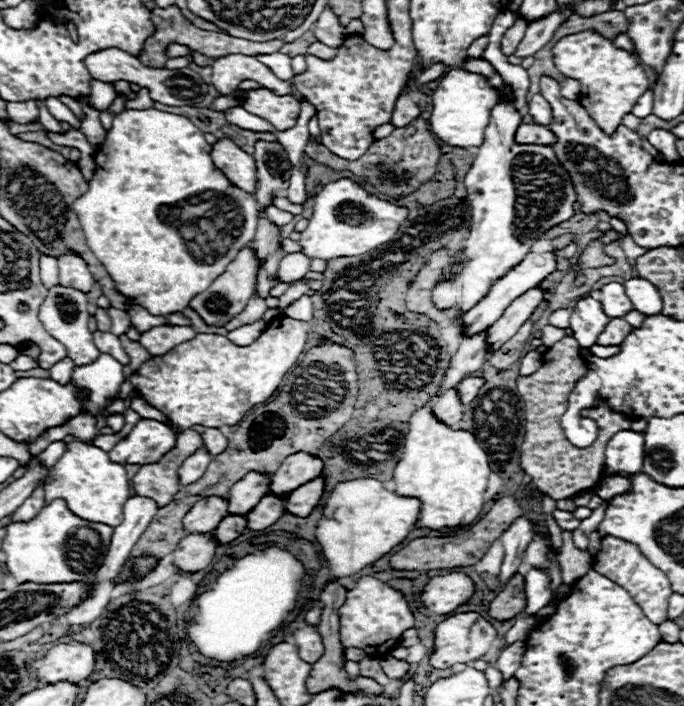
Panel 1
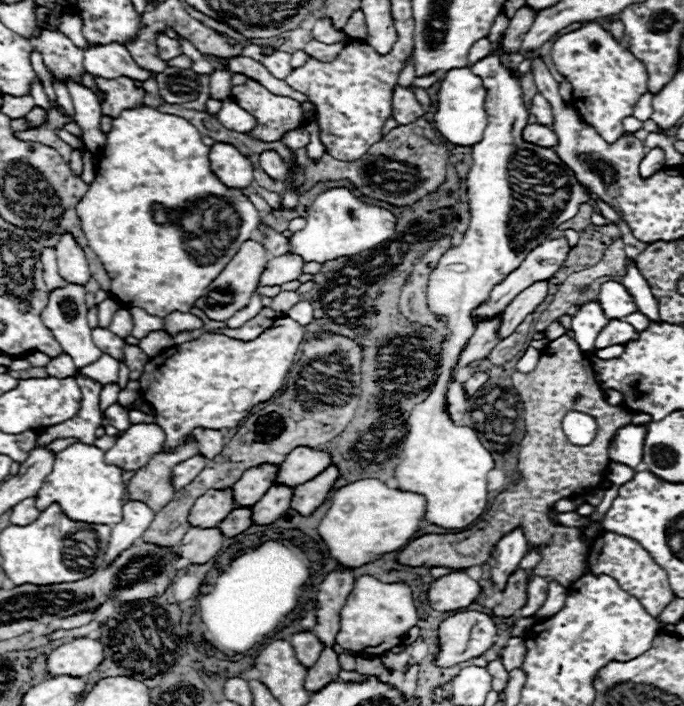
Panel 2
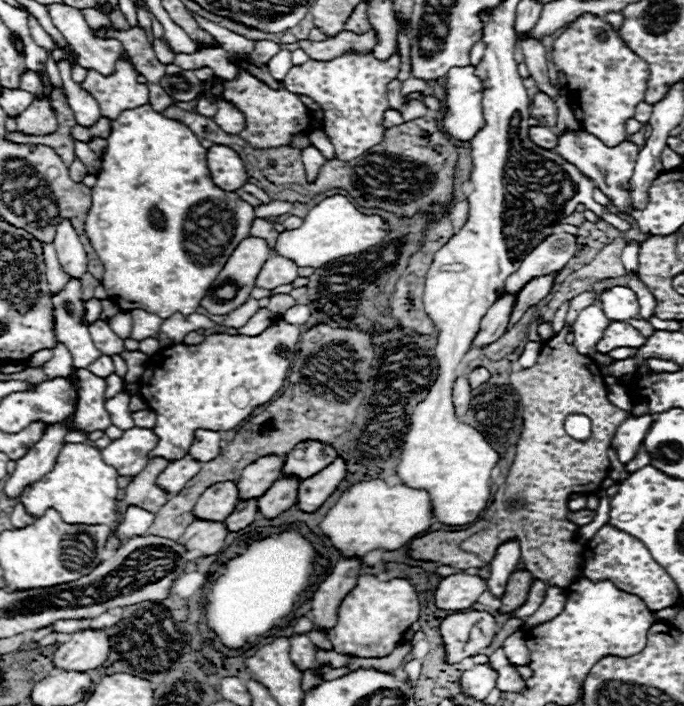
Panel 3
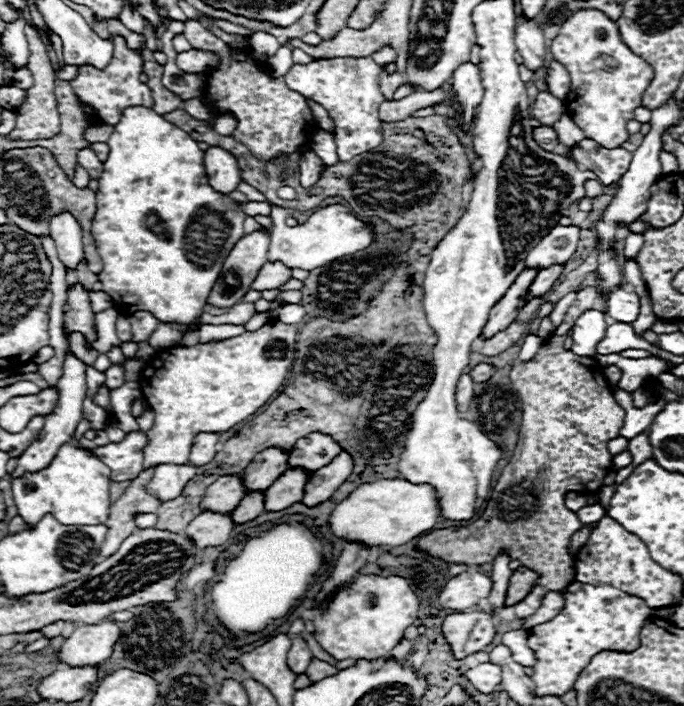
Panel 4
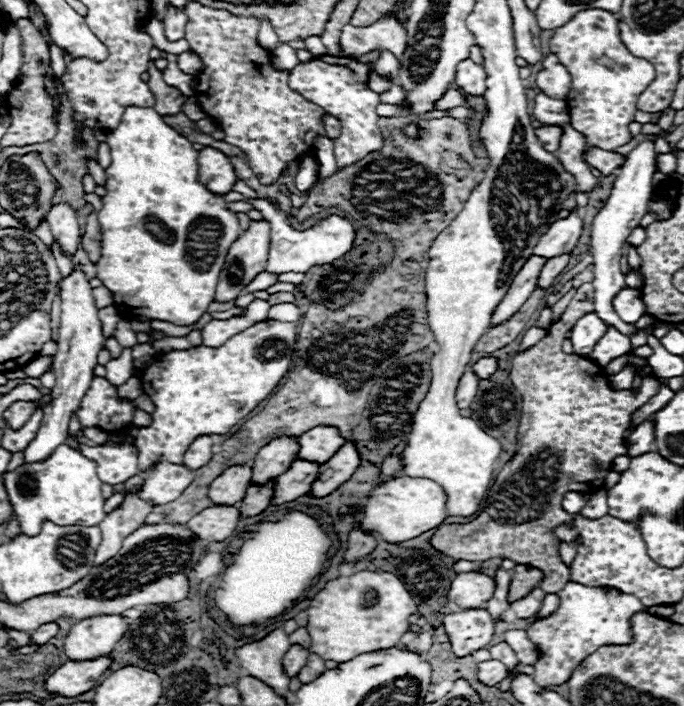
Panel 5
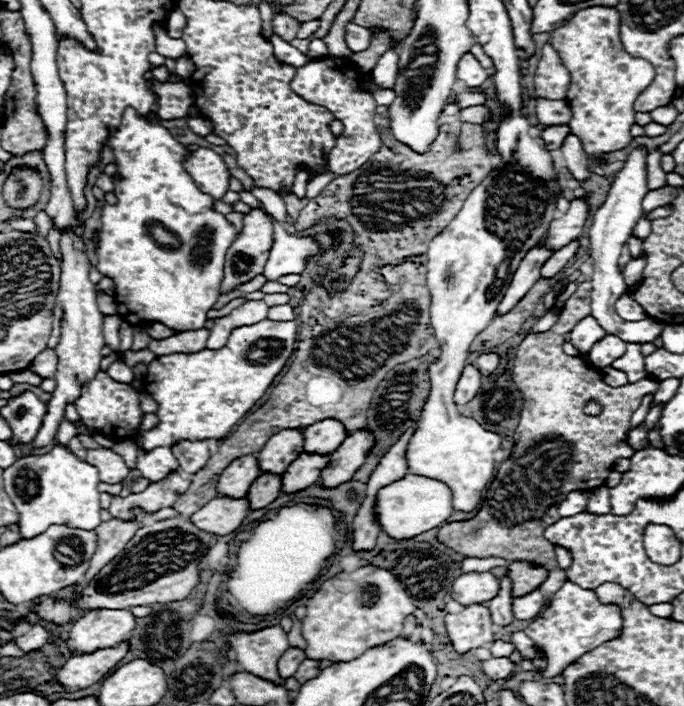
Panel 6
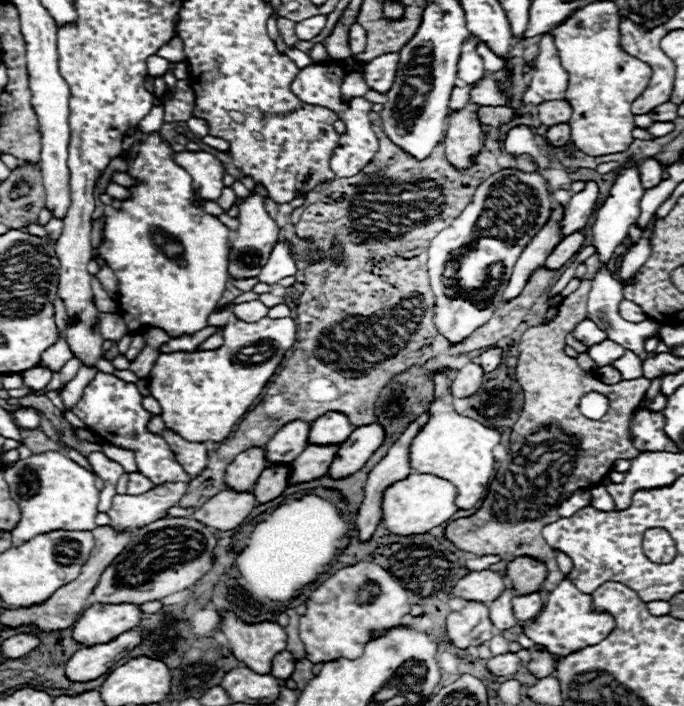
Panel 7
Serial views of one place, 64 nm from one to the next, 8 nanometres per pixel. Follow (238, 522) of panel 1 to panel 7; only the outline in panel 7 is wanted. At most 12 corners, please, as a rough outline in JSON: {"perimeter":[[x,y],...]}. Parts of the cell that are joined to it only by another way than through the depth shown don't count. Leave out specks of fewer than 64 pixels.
{"perimeter":[[290,464],[264,468],[252,486],[256,502],[278,498]]}

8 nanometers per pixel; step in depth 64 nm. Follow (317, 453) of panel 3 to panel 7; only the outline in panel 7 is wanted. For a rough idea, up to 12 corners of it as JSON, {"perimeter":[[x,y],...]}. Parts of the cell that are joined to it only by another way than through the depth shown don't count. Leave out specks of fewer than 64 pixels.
{"perimeter":[[328,412],[312,422],[308,444],[342,444],[352,434],[344,414]]}

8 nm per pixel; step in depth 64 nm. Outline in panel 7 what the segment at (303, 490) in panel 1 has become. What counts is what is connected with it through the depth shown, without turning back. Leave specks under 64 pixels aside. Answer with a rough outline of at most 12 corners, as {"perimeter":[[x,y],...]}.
{"perimeter":[[380,424],[356,428],[340,444],[330,478],[346,478],[384,442]]}

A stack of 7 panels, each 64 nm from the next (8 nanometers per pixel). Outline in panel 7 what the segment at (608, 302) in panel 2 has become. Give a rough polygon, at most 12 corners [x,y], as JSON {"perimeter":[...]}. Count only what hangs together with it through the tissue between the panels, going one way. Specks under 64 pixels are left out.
{"perimeter":[[628,300],[620,302],[618,312],[628,322],[642,322],[646,314]]}

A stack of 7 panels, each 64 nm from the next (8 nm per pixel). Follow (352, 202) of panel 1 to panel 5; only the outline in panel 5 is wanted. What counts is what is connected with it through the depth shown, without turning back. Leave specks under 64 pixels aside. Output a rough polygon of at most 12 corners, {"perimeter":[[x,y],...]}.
{"perimeter":[[268,200],[268,270],[308,272],[354,248],[356,228],[336,212],[306,230]]}

